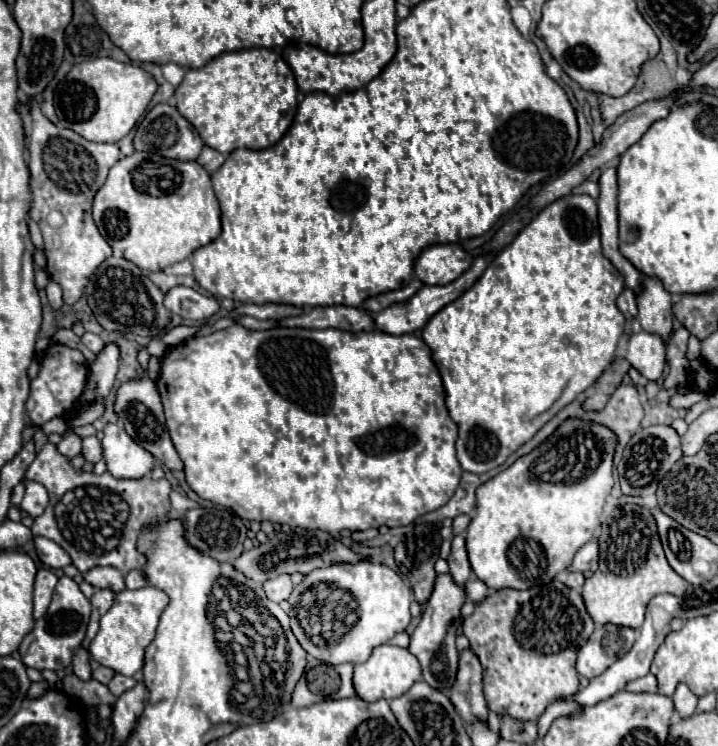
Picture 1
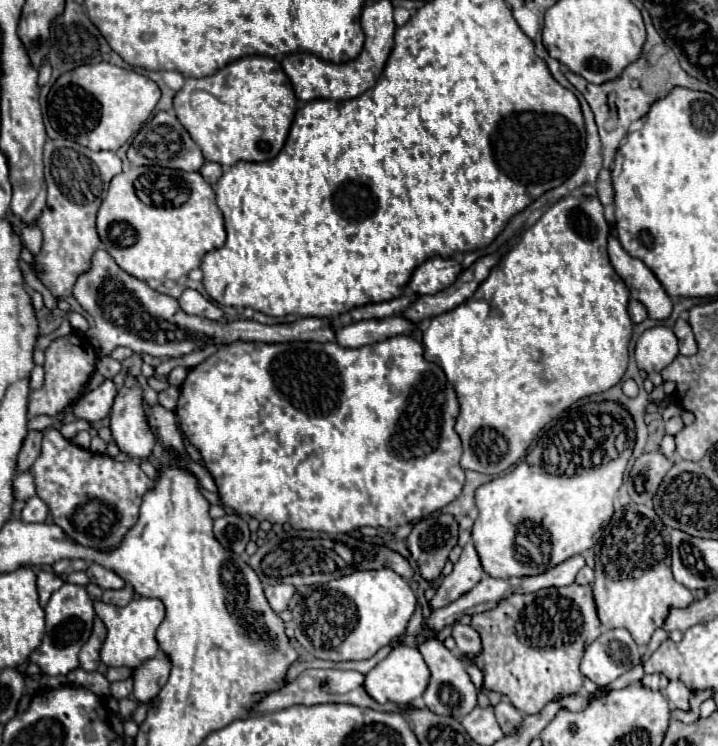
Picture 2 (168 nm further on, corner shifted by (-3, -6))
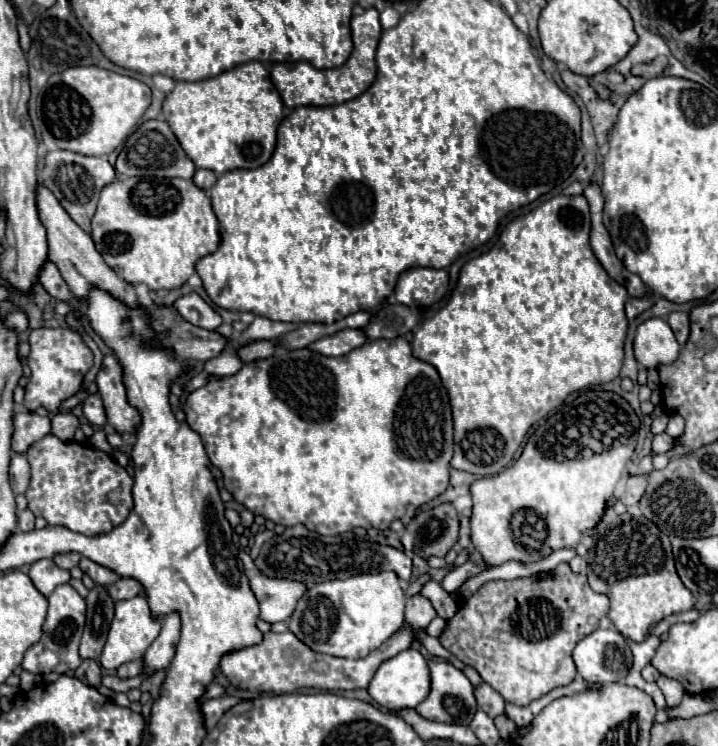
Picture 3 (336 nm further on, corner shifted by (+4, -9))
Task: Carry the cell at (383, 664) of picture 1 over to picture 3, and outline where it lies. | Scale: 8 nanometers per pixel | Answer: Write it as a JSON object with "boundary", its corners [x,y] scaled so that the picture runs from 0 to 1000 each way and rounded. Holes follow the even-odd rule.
{"boundary":[[[575,869],[561,871],[556,879],[547,879],[545,885],[536,885],[528,898],[522,901],[511,928],[517,930],[517,936],[539,952],[553,952],[553,949],[578,949],[584,941],[589,941],[597,930],[597,895],[595,895],[595,885]]]}

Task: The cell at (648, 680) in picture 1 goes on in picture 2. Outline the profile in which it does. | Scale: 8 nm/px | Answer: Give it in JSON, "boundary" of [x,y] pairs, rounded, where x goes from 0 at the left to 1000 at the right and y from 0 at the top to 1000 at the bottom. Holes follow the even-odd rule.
{"boundary":[[[911,902],[911,905],[897,905],[894,916],[897,916],[900,921],[911,924],[911,926],[925,926],[928,918],[930,918],[930,910],[928,910],[925,905],[919,905],[919,902]]]}

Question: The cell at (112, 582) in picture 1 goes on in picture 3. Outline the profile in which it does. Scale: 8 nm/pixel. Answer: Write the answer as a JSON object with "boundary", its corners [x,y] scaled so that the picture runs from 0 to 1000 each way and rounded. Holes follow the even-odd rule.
{"boundary":[[[113,748],[110,761],[113,761],[113,764],[116,764],[132,783],[155,786],[155,783],[160,783],[160,777],[166,777],[166,772],[163,772],[160,767],[155,767],[155,764],[146,761],[146,759],[138,759],[138,756],[127,753],[124,748]]]}

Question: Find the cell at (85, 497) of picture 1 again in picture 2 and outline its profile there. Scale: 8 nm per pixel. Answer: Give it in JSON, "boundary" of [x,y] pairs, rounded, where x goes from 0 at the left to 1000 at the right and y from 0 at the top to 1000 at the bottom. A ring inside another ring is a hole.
{"boundary":[[[81,575],[61,578],[58,605],[45,623],[50,642],[50,664],[67,677],[72,696],[92,717],[111,731],[131,731],[131,736],[159,736],[175,717],[175,709],[192,698],[198,664],[209,655],[209,639],[189,618],[159,618],[150,610],[120,605],[92,591]]]}

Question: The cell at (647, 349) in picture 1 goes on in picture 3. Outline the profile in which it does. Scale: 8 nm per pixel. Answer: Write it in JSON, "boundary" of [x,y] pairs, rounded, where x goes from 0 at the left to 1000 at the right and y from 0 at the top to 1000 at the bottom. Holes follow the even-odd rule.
{"boundary":[[[907,426],[890,434],[882,458],[884,480],[898,493],[918,493],[935,488],[946,475],[946,461],[937,442],[921,426]]]}

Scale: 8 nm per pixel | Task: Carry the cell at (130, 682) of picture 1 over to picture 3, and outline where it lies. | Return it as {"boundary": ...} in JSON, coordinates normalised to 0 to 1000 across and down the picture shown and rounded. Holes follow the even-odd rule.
{"boundary":[[[143,906],[141,917],[157,928],[180,928],[182,922],[194,922],[202,914],[202,906],[191,906],[191,909],[180,909],[171,912],[166,906]]]}

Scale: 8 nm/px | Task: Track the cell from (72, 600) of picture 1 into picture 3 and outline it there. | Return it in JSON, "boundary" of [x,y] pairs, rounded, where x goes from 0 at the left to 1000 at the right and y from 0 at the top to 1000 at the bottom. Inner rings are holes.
{"boundary":[[[96,783],[79,786],[65,804],[68,804],[68,820],[60,836],[60,853],[52,863],[46,863],[35,874],[29,893],[43,903],[68,903],[68,901],[93,903],[113,890],[107,869],[118,839],[118,804]]]}

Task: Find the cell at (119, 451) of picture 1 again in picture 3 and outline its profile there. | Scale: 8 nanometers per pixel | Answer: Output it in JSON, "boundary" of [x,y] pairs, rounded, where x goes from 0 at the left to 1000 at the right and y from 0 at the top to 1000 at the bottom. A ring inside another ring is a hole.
{"boundary":[[[157,475],[146,477],[135,501],[135,517],[149,552],[149,568],[166,582],[188,582],[194,552],[188,552],[177,536],[177,520],[171,520],[171,493],[166,493],[166,483],[160,483]]]}

